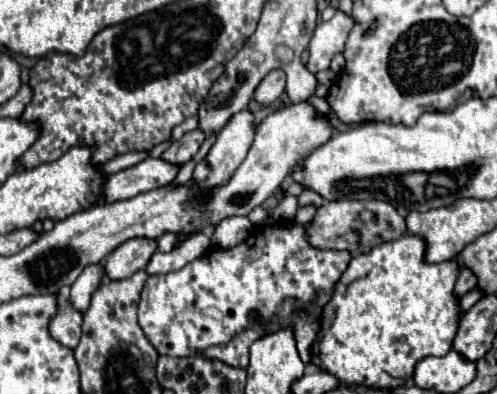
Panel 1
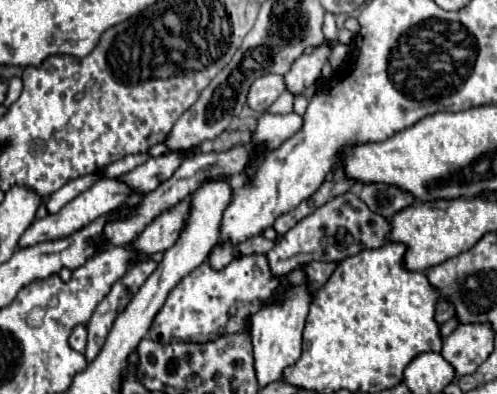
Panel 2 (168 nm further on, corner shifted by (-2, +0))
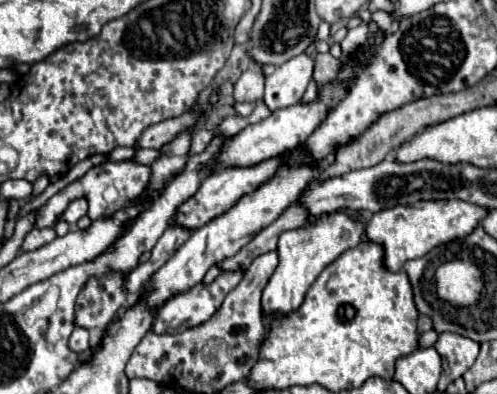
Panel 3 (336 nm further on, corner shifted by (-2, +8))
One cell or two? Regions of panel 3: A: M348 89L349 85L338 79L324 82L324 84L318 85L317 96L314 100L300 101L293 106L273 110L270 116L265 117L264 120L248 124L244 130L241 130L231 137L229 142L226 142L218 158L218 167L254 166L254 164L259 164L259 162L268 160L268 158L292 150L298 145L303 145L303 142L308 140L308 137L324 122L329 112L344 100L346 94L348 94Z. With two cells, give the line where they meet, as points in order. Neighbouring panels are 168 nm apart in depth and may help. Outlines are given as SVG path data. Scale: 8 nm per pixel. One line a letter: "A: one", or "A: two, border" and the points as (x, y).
A: one

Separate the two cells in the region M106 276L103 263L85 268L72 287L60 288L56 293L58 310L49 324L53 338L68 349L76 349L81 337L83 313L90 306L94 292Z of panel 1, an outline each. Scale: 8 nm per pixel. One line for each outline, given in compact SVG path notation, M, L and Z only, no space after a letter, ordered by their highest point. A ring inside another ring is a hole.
M103 263L94 264L85 268L78 279L70 287L70 305L73 305L78 312L84 313L90 306L94 292L101 285L103 277L106 276Z
M70 287L60 288L56 293L58 310L49 324L49 331L53 338L68 349L76 349L81 337L83 313L70 305Z

